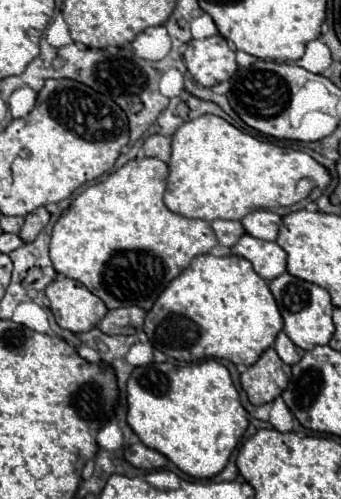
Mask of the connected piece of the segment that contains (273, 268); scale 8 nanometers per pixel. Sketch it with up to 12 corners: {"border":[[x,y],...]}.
{"border":[[244,234],[232,254],[250,260],[264,280],[286,272],[288,254],[276,242]]}

